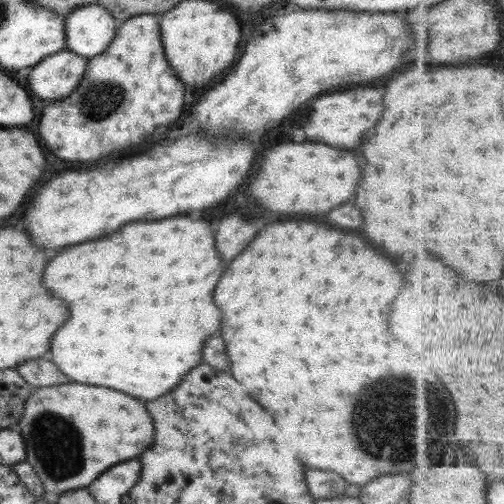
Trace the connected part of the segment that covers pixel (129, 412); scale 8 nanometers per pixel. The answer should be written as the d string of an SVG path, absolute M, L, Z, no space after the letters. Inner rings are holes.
M59 384L59 386L33 388L23 403L22 411L14 426L21 435L25 451L25 462L33 468L42 488L47 494L61 495L66 491L80 489L91 484L111 464L135 459L150 444L153 426L145 408L131 396L107 390L101 386L83 384Z

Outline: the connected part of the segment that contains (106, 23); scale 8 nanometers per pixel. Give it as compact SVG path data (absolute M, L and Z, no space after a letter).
M83 6L65 18L64 48L88 59L101 54L114 34L115 20L105 8Z

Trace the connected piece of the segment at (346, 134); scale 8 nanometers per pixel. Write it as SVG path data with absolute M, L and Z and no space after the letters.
M371 88L347 90L341 94L321 96L311 104L311 110L299 118L301 130L309 142L327 144L331 148L353 148L361 142L365 130L369 130L381 114L381 94Z

